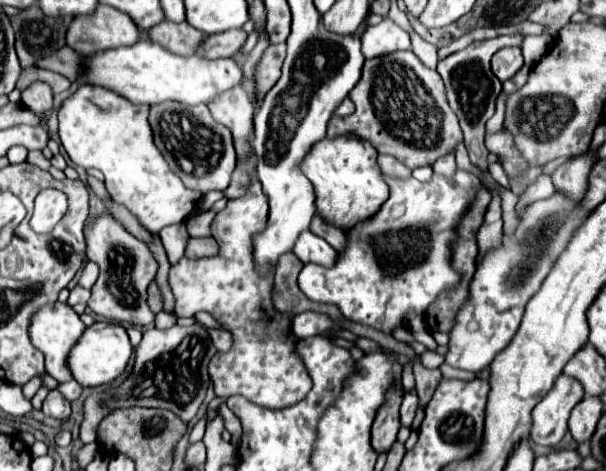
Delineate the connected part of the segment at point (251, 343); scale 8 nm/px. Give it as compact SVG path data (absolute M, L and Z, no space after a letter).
M254 180L246 196L228 200L226 208L220 210L212 222L212 236L220 246L218 254L196 259L183 256L170 268L168 282L176 296L178 316L194 316L196 312L206 310L220 328L232 334L232 348L228 352L218 352L208 366L214 394L218 398L240 394L258 406L278 410L300 402L310 392L312 382L302 358L294 354L294 346L298 344L298 338L292 332L294 314L274 308L274 274L262 278L258 270L254 270L252 238L258 230L266 228L266 222L268 198L264 196L260 182Z

